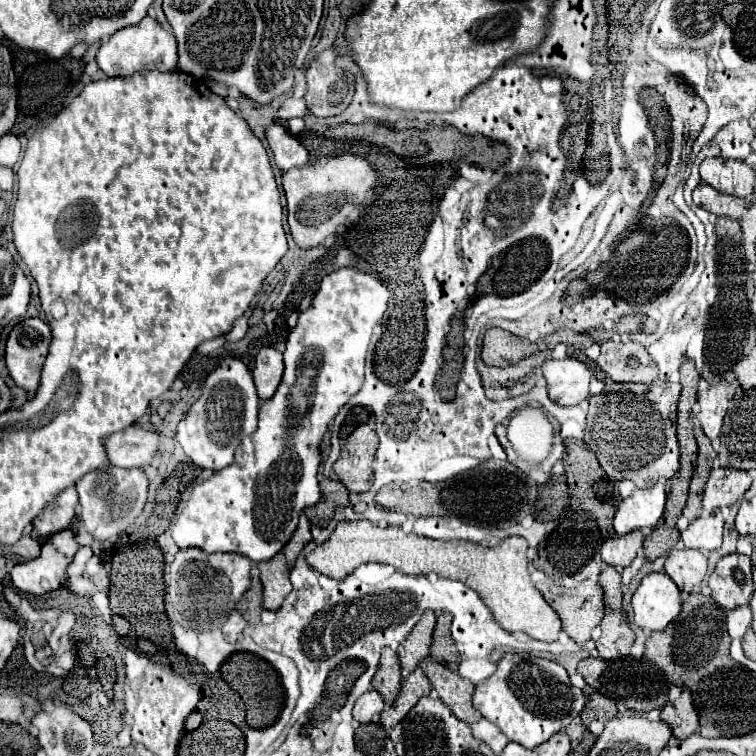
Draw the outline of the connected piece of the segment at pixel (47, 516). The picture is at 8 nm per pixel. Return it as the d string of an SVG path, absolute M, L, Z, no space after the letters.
M73 487L66 489L57 496L53 507L47 507L41 513L41 519L33 521L33 527L39 531L41 537L55 535L63 529L68 529L75 517L75 509L78 506L78 494Z

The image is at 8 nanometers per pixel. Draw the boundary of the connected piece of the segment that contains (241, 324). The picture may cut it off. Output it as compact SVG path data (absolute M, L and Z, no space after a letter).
M239 317L235 323L233 323L233 329L225 335L227 341L239 341L245 333L247 333L249 325L247 325L247 317Z

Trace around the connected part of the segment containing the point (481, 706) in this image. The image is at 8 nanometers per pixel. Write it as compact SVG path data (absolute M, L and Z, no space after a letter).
M505 653L497 663L497 671L475 687L472 703L485 719L495 723L509 737L509 741L533 749L553 733L563 731L571 719L581 713L585 695L571 685L565 667L559 663L523 653Z

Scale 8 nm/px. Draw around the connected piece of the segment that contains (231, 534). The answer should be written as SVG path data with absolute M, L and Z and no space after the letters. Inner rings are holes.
M341 267L323 277L313 303L299 315L295 329L285 341L283 381L275 395L263 401L257 431L241 441L241 451L237 447L233 465L217 471L193 489L183 513L175 519L173 537L181 549L201 547L208 554L241 553L251 561L267 561L283 549L297 527L299 513L305 507L315 505L321 497L317 481L317 469L321 463L319 443L337 411L361 389L361 385L363 387L366 355L371 347L375 326L382 327L381 319L387 311L387 303L387 287L371 273L354 267Z

